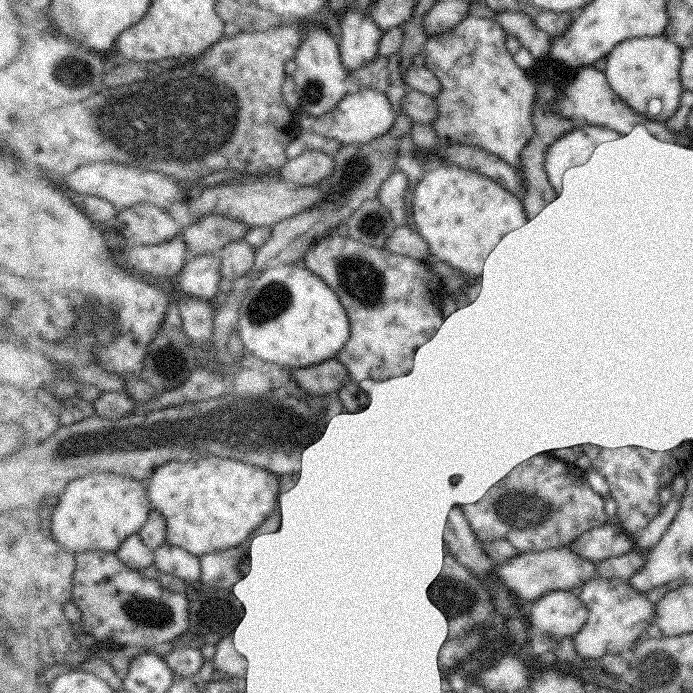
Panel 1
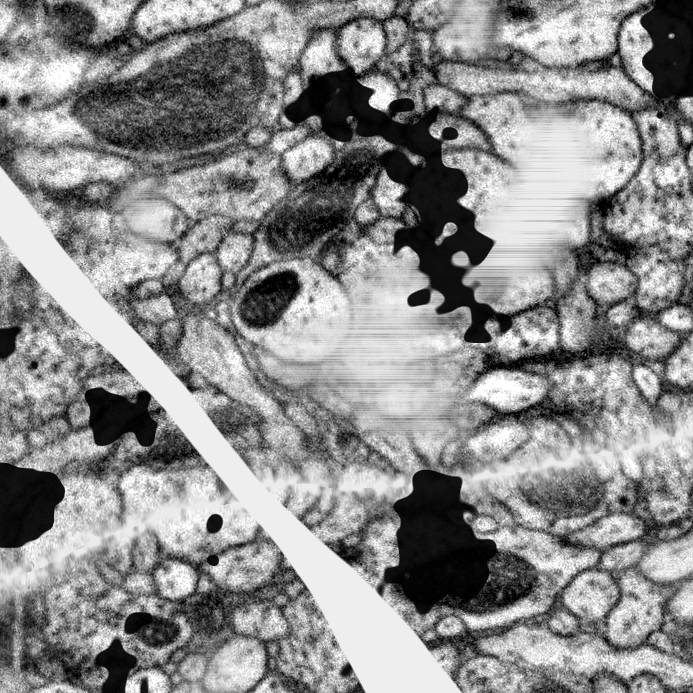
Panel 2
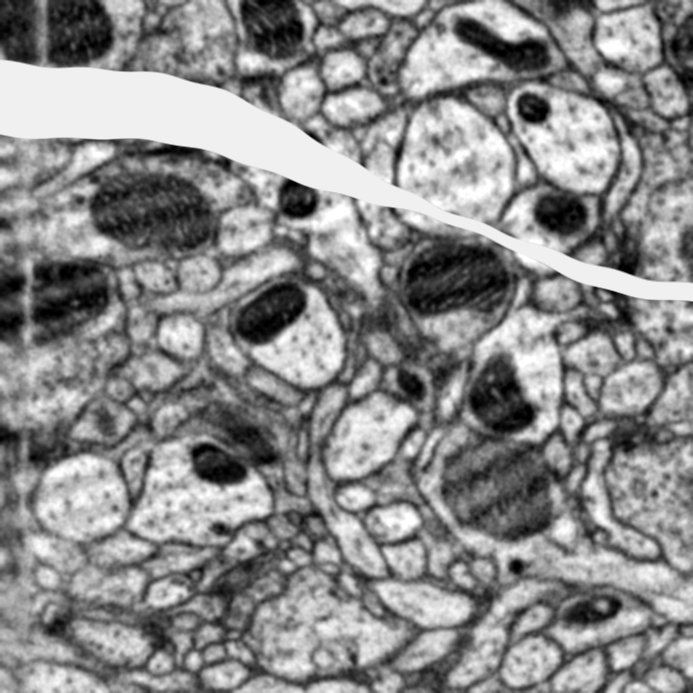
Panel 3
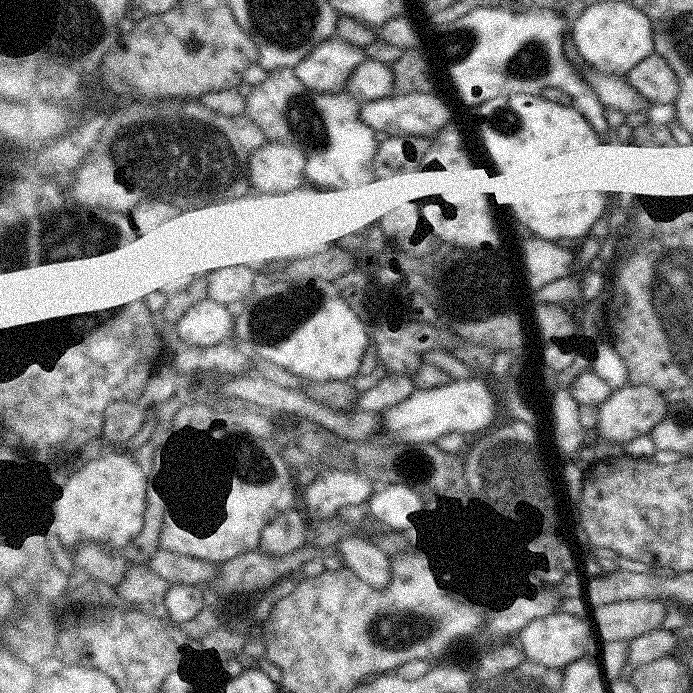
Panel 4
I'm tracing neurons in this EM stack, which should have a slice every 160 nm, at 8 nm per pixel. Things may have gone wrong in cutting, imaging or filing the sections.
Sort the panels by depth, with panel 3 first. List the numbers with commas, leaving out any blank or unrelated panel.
3, 4, 2, 1

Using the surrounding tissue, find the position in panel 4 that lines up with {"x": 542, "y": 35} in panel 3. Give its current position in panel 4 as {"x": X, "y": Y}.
{"x": 512, "y": 50}

